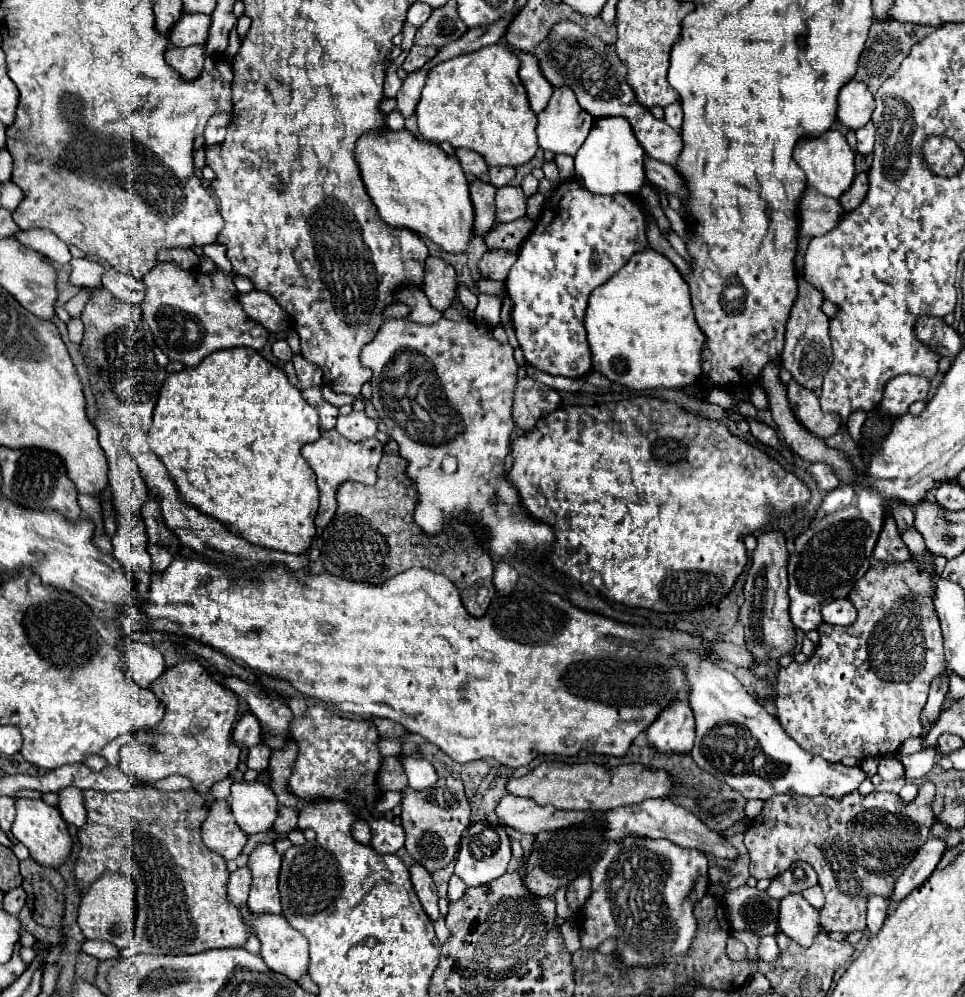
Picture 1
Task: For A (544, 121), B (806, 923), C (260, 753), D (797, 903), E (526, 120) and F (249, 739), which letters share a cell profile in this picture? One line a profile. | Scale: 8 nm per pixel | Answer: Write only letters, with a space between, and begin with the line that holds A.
A
B D
C
E
F

